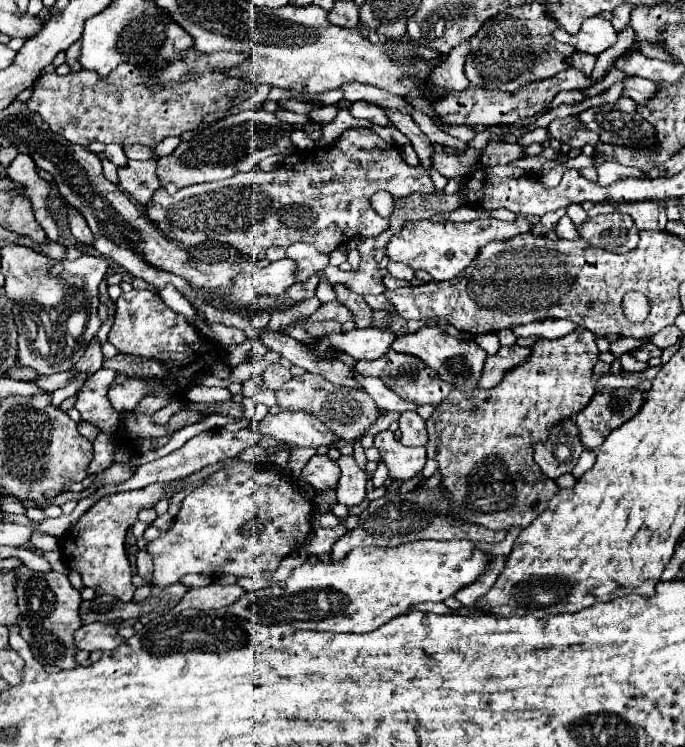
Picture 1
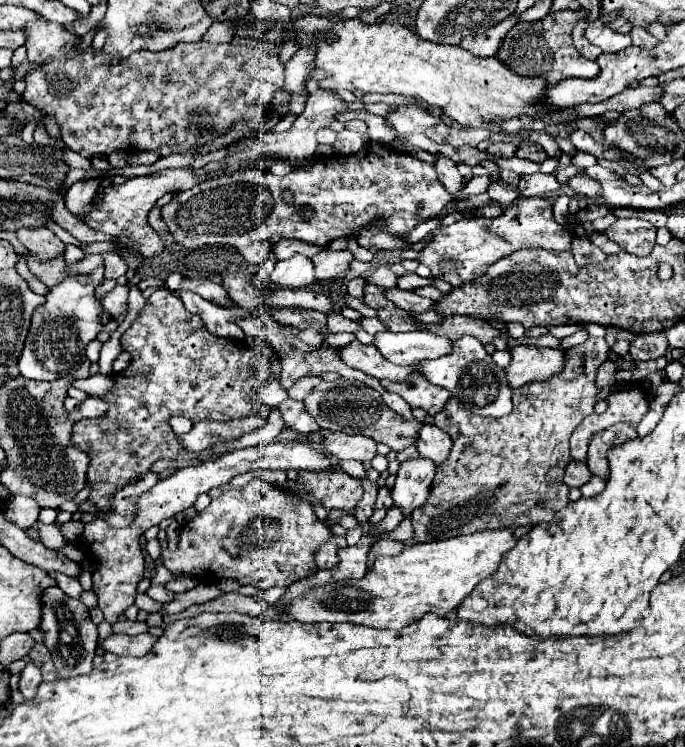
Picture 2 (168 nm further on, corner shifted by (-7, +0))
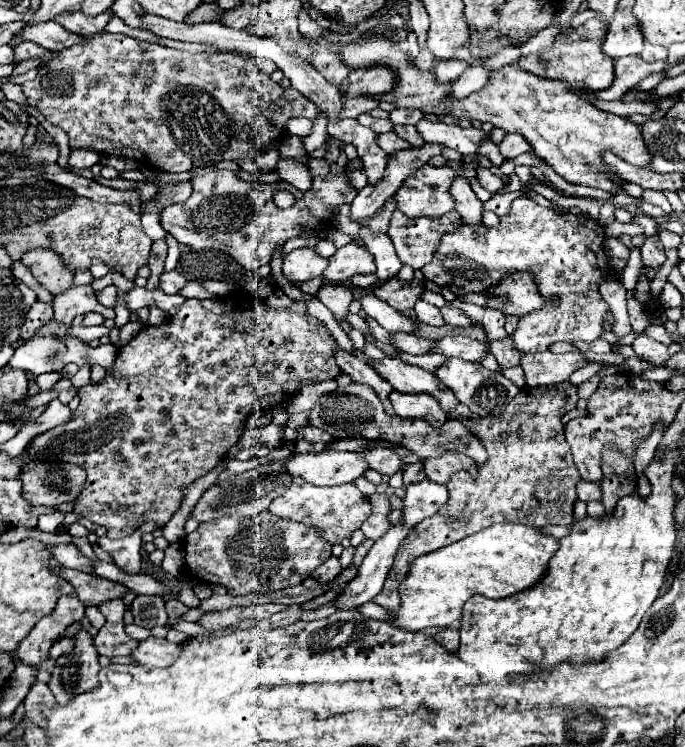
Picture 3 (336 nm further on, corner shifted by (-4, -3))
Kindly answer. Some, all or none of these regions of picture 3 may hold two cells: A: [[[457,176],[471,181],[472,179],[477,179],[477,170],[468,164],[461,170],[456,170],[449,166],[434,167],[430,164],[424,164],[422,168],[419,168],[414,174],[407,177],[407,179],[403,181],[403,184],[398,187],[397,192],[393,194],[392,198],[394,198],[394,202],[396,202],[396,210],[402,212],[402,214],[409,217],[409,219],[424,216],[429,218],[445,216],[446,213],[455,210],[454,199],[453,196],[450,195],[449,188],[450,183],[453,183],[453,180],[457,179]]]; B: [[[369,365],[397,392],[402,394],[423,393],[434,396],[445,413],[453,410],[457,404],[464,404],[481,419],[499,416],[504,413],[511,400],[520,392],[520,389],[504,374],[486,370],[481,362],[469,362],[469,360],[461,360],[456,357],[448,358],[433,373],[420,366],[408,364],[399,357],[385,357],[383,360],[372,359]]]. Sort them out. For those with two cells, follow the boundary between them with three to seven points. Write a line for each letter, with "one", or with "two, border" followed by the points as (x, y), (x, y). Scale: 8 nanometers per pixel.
A: one
B: two, border (432, 373), (446, 386), (459, 403)

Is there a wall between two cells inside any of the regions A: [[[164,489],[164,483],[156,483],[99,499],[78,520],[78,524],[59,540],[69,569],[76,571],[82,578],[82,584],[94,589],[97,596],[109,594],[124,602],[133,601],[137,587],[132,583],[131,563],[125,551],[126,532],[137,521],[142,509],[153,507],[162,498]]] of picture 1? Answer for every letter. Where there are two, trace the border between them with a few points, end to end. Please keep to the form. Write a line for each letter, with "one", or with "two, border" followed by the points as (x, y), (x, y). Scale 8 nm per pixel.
A: one

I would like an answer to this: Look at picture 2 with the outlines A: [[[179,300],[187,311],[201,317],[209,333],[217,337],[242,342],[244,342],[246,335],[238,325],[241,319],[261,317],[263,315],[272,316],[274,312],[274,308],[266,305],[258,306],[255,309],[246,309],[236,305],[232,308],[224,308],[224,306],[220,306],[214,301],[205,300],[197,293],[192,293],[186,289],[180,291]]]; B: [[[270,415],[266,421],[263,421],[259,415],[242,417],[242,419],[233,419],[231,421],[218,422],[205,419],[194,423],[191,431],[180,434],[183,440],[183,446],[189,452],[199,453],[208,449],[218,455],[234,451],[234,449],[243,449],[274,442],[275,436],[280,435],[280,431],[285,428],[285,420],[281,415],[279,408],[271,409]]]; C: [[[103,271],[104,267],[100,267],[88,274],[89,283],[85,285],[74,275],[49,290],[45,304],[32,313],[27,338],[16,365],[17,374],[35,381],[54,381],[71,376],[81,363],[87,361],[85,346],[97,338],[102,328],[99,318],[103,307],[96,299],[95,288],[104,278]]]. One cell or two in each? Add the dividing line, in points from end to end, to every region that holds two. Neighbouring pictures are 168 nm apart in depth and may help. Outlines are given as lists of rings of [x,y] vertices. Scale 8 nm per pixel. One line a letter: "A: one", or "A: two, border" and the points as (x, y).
A: one
B: two, border (265, 421), (257, 428), (235, 439), (216, 443), (207, 448)
C: one

